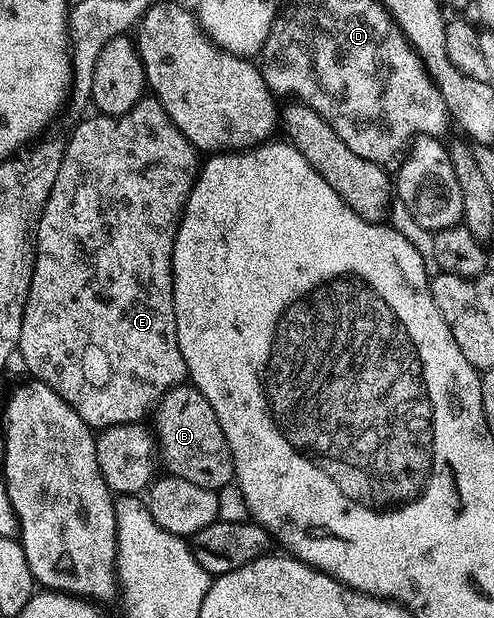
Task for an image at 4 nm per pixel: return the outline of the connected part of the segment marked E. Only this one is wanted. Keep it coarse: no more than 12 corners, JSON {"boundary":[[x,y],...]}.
{"boundary":[[154,97],[63,144],[19,358],[93,429],[188,379],[202,166]]}

